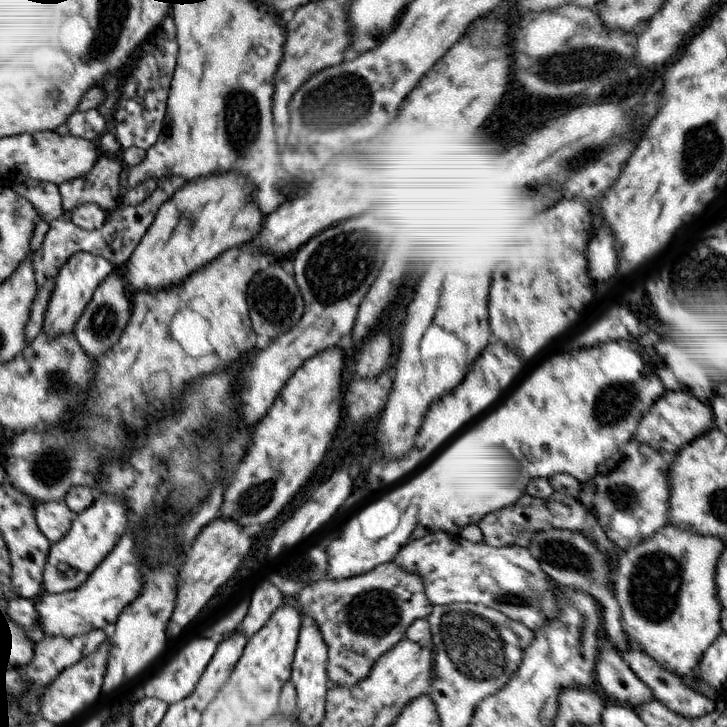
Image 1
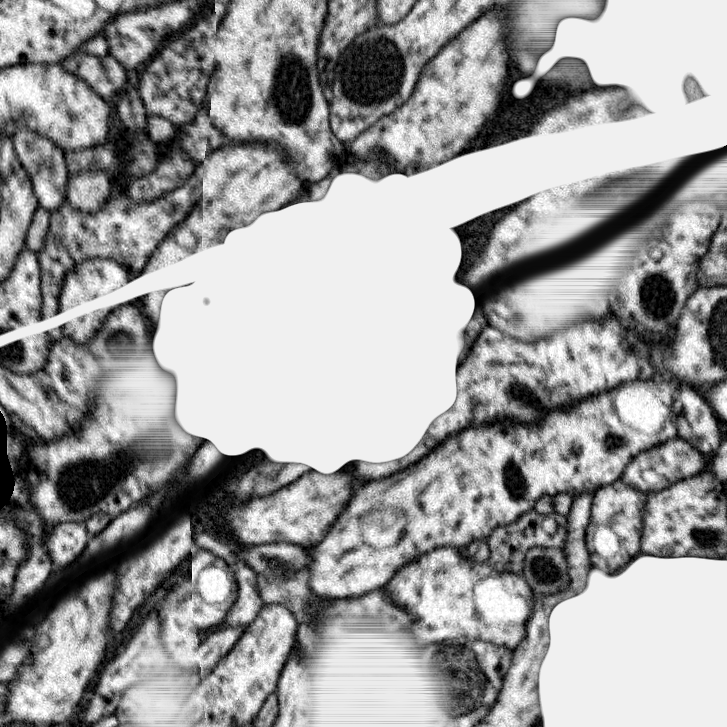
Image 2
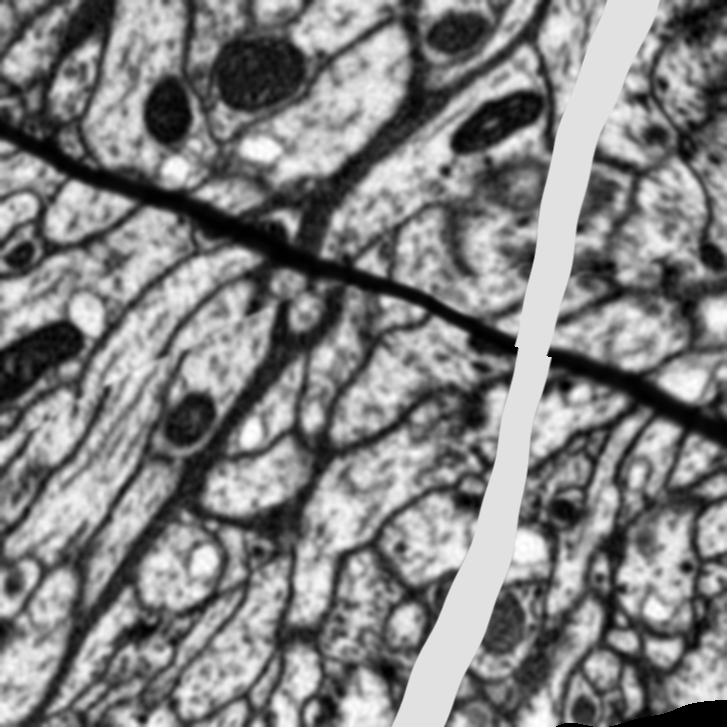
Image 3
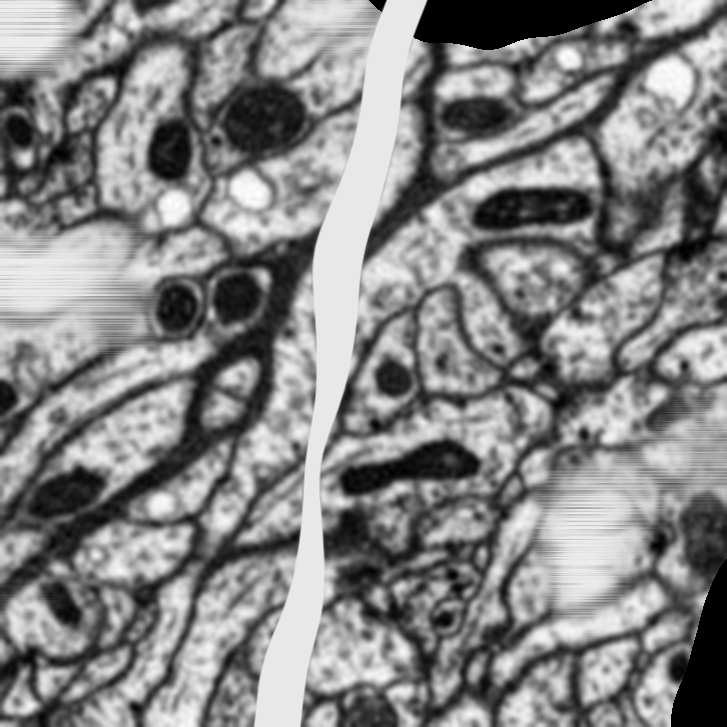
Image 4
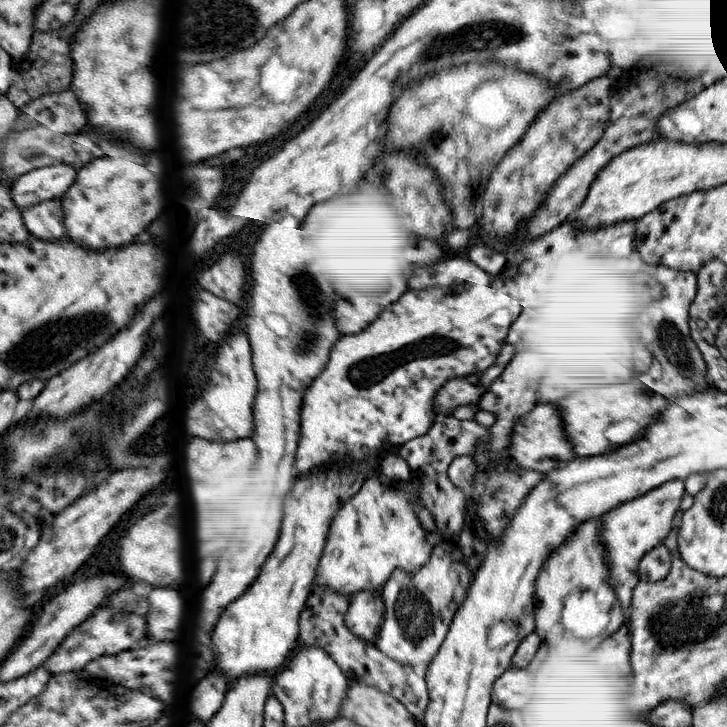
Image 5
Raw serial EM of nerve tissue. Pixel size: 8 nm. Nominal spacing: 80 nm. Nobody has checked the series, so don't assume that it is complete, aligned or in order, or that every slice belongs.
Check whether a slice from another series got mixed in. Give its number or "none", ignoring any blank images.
none

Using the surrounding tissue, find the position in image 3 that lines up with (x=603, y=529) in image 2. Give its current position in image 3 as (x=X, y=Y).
(x=638, y=463)

